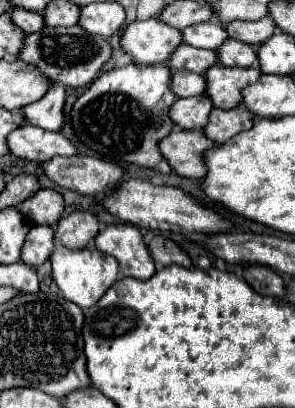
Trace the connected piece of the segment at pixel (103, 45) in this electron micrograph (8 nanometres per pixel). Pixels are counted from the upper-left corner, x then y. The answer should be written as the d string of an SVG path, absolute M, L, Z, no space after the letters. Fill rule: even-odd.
M80 25L74 27L46 27L38 33L26 37L26 47L22 47L22 61L30 61L38 65L46 77L54 83L62 83L66 87L84 87L92 83L94 77L102 71L104 63L112 57L110 41L98 35L90 35Z

